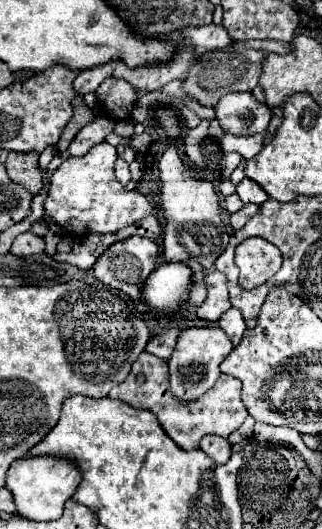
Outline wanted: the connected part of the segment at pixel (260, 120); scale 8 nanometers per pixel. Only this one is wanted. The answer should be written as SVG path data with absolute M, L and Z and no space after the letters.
M228 93L216 105L216 119L224 133L248 137L268 129L272 111L258 103L252 93Z

